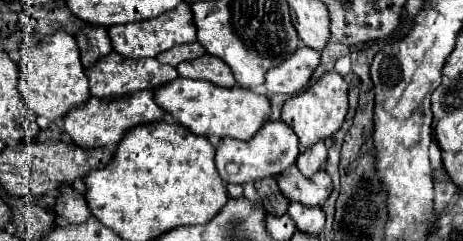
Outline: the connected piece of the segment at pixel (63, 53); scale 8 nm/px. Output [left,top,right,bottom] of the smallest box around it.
[19,33,91,125]

